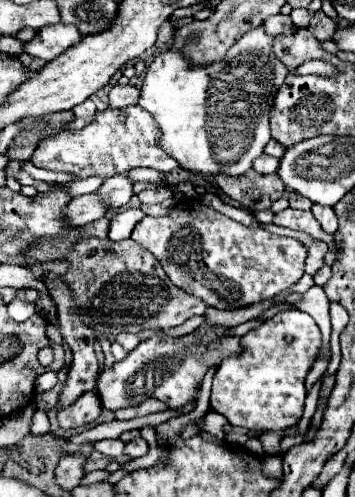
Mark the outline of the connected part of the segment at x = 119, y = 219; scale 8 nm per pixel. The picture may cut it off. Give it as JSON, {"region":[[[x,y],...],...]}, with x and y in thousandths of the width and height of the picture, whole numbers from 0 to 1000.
{"region":[[[355,419],[332,431],[321,431],[321,439],[310,443],[310,463],[304,463],[304,479],[310,483],[355,483],[377,455],[406,439],[406,427],[394,419]]]}

